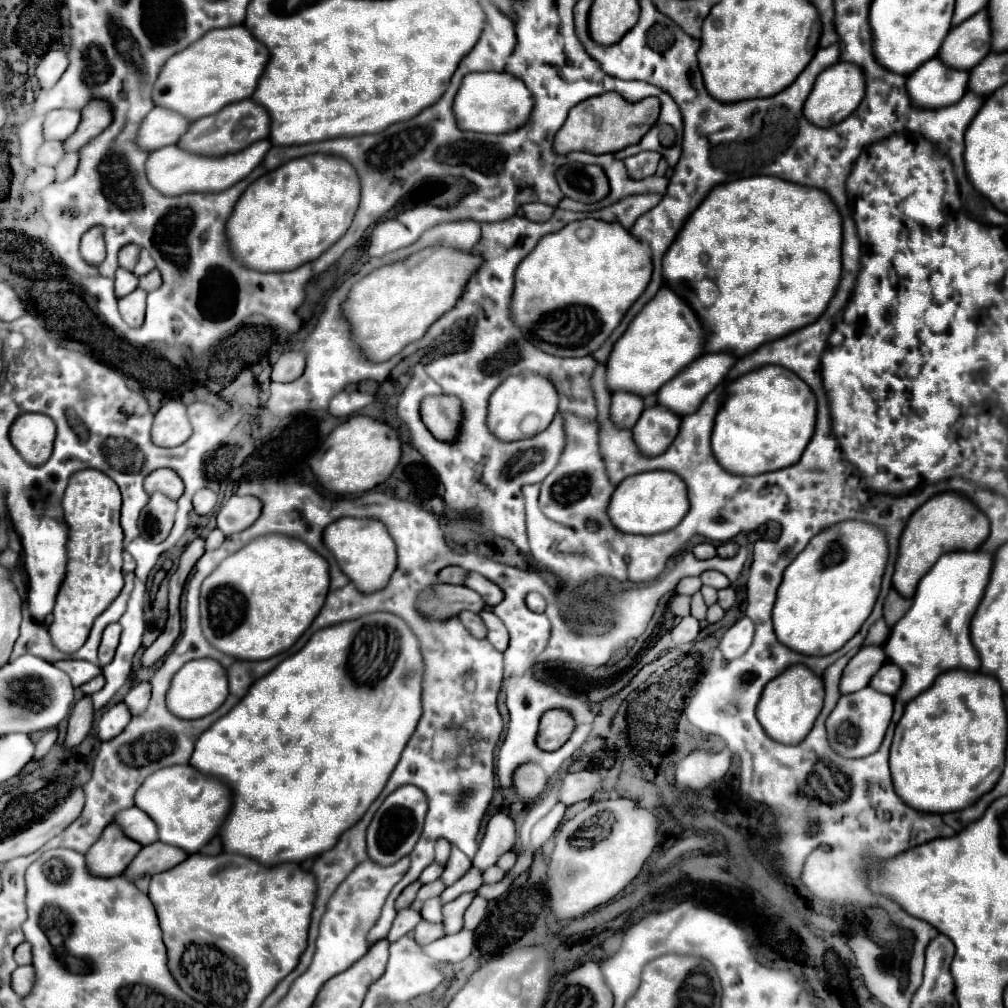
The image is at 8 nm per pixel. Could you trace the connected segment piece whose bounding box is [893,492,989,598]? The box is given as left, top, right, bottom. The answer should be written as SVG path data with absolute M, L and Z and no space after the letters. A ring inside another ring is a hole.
M937 494L927 500L919 510L909 518L901 538L899 538L899 556L895 562L893 588L911 598L915 594L917 582L931 570L931 566L939 560L939 556L951 550L977 550L989 536L989 520L961 494ZM915 582L915 588L913 588Z

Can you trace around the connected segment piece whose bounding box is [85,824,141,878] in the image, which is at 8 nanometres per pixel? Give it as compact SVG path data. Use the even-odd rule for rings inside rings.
M109 824L85 854L87 870L99 878L119 876L121 870L125 870L125 864L129 864L129 858L137 854L137 850L141 850L137 842L125 838L117 826Z

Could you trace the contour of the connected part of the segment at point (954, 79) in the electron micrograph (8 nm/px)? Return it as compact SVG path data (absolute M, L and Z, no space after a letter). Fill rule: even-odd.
M931 58L907 76L905 86L915 108L937 110L961 100L961 96L967 92L967 76L967 72L945 68L939 58Z

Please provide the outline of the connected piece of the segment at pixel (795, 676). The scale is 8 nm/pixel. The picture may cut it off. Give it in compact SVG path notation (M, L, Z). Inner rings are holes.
M791 666L785 674L771 680L757 704L757 720L765 734L779 744L799 744L813 728L815 718L823 706L823 680L815 676L807 666Z

